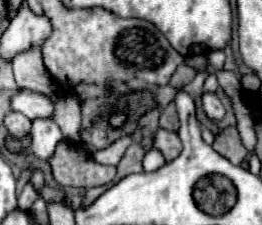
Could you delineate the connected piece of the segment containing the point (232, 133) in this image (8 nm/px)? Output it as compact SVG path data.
M227 127L223 131L217 133L215 141L213 141L213 149L223 155L225 159L229 159L233 165L241 163L241 139L239 139L239 131L237 127Z

